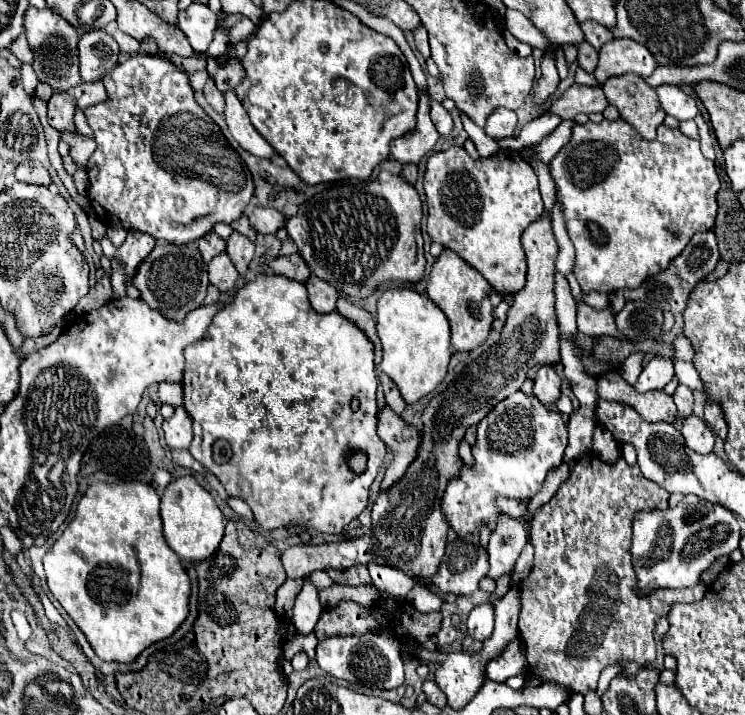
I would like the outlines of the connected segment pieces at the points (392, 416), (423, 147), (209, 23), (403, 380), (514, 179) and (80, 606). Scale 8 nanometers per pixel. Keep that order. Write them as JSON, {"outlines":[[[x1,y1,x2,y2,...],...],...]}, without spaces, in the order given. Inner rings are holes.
{"outlines":[[[384,406,378,412,378,436,392,452,396,452,394,462,388,466,382,480,382,490,388,490,388,486,394,486,406,474,408,466,416,458,420,434,414,426,406,424,396,412]],[[424,94,424,96,420,96,416,128,390,142,390,152,400,164,418,164,426,154,430,154,434,150,438,132,430,120,428,112,430,112,430,98,428,98,428,94]],[[190,4,186,10,178,12,178,28,186,34,194,50,206,52,216,30,216,14,206,4]],[[388,288,378,300,376,328,384,350,380,368,398,386,406,404,414,404,422,396,436,390,448,372,452,356,450,326,444,312,418,292,408,288]],[[454,146,428,158,424,190,428,196,428,236,432,242,440,242,444,248,462,256,498,294,516,294,516,290,522,290,526,282,526,258,520,246,520,236,524,228,544,212,538,178,526,158,518,150,498,150,490,158,472,160,464,148]],[[138,480,90,484,78,502,76,516,46,552,44,570,52,596,84,632,92,650,106,662,132,662,146,646,174,634,188,614,190,580,180,558,162,536,160,496,154,486]]]}

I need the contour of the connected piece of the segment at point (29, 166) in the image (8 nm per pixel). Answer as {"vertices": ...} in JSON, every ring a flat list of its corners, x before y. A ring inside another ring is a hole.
{"vertices":[[34,160,22,162,16,168,16,180,24,182,24,184,42,184,42,186,48,186,52,182,48,170,40,162,34,162]]}

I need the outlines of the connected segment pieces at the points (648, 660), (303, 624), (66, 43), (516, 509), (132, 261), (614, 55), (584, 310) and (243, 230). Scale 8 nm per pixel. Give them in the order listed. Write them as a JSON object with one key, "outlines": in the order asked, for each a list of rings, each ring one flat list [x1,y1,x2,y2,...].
{"outlines":[[[584,456,570,468,570,478,558,488,554,498,538,510,530,530,530,540,536,550,534,568,530,576,520,582,520,636,526,646,532,678,538,678,544,684,560,684,572,696,596,690,600,672,612,664,622,668,618,674,622,678,632,678,644,666,654,664,656,618,668,614,672,604,696,602,706,592,706,586,700,582,684,590,666,588,644,596,636,592,636,570,630,554,634,516,646,510,668,508,668,498,670,494,656,482,646,480,638,466,628,466,622,458,614,464,606,464,598,456]],[[308,576,304,578,304,586,298,592,296,602,300,604,294,604,294,626,300,634,310,634,318,622,318,616,322,614,322,606,318,602,318,590]],[[30,6,24,16,24,30,26,30,28,44,32,46,34,52,32,66,40,82,50,84,54,92,70,92,74,86,82,82,78,72,78,50,76,50,78,32,64,18,56,16,48,8,36,10]],[[498,498,496,505,502,509,502,512,505,514,513,518,519,518,526,511,528,500]],[[130,230,127,235,127,248,114,248,112,242,108,242,106,236,100,240,100,244,102,244,102,250,104,250,104,254,108,258,120,258,120,262,126,266,126,274,128,274,128,296,130,298,136,298,136,290,134,290,134,286,130,282,130,276,134,274,138,262,142,262,144,250,146,250,146,256,148,256,150,250,156,246,156,240,146,233]],[[614,38,612,42,604,44,600,50,600,62,596,66,596,78,606,82,606,78,622,76,622,74,638,74,648,78,656,70,656,60,648,52,648,48,640,46,630,38]],[[584,302,578,304,578,332,586,334,586,336,616,336,616,338,622,338,618,332,616,332,616,326,614,326,614,314,610,312,610,308,606,310,594,310,590,306,586,306]],[[242,215,238,220,234,221,230,225,234,231,248,237,252,242,255,242,257,237,257,232,250,226,248,218,246,215]]]}

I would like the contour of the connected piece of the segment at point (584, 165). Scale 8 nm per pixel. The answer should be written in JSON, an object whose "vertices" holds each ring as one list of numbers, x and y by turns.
{"vertices":[[602,120,600,124,594,124,594,122,586,122,586,124,576,124,574,130,572,130,572,138,570,142,554,156,554,160,550,162,550,172,552,172,552,178,556,182,556,192,558,192,558,198,562,202,562,208,564,208,564,216,566,216,566,228,568,228,568,234,576,246,576,266,574,266,574,276,578,278,578,284,582,288,582,292,604,292,604,294,610,294,610,292,616,292,616,290,622,290,622,288,636,288,644,282,644,278,652,276,652,274,658,274,660,270,664,270,672,258,676,258,684,246,690,242,690,238,696,234,696,232,706,232,706,230,712,230,714,228,714,218,716,218,716,194,720,190,720,180,718,180,718,174,716,174,716,166,712,160,708,160,702,150,700,150,700,142,698,140,692,140,688,136,684,136,680,130,672,130,672,128,666,128,664,124,658,128,658,136,656,140,644,140,626,120]]}

